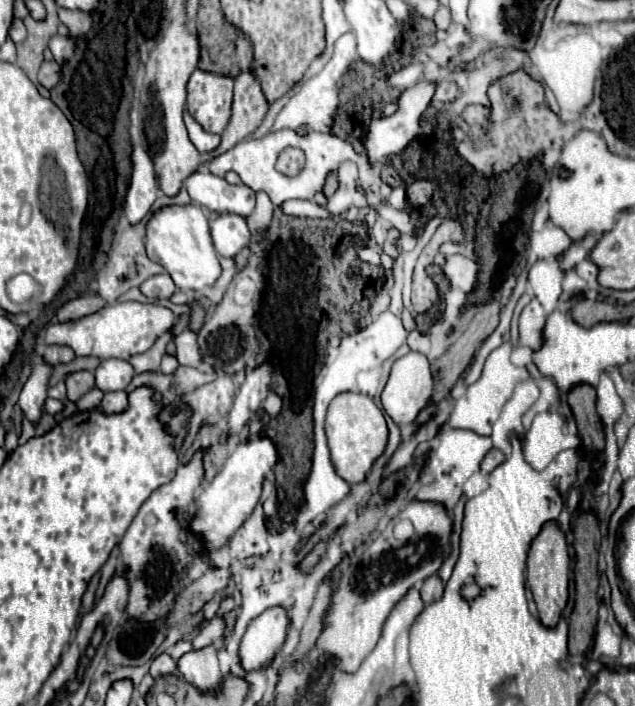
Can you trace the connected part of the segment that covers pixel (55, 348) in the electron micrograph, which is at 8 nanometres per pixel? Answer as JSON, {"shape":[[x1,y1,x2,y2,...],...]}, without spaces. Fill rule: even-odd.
{"shape":[[49,345,43,351,43,359,53,365,55,363,69,363,69,361,73,361,73,357,75,357,75,353,67,345]]}

